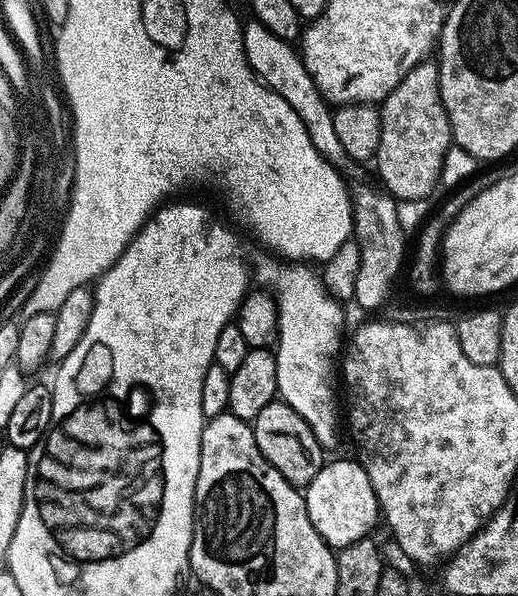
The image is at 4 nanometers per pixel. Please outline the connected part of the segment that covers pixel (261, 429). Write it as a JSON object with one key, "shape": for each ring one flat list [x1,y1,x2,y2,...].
{"shape":[[275,400,260,408,260,412,252,419,256,444,260,452,288,480,288,484,299,488,305,488,308,483,320,472,324,464,324,447,318,443,312,428,308,428,305,422,297,412,284,401]]}

